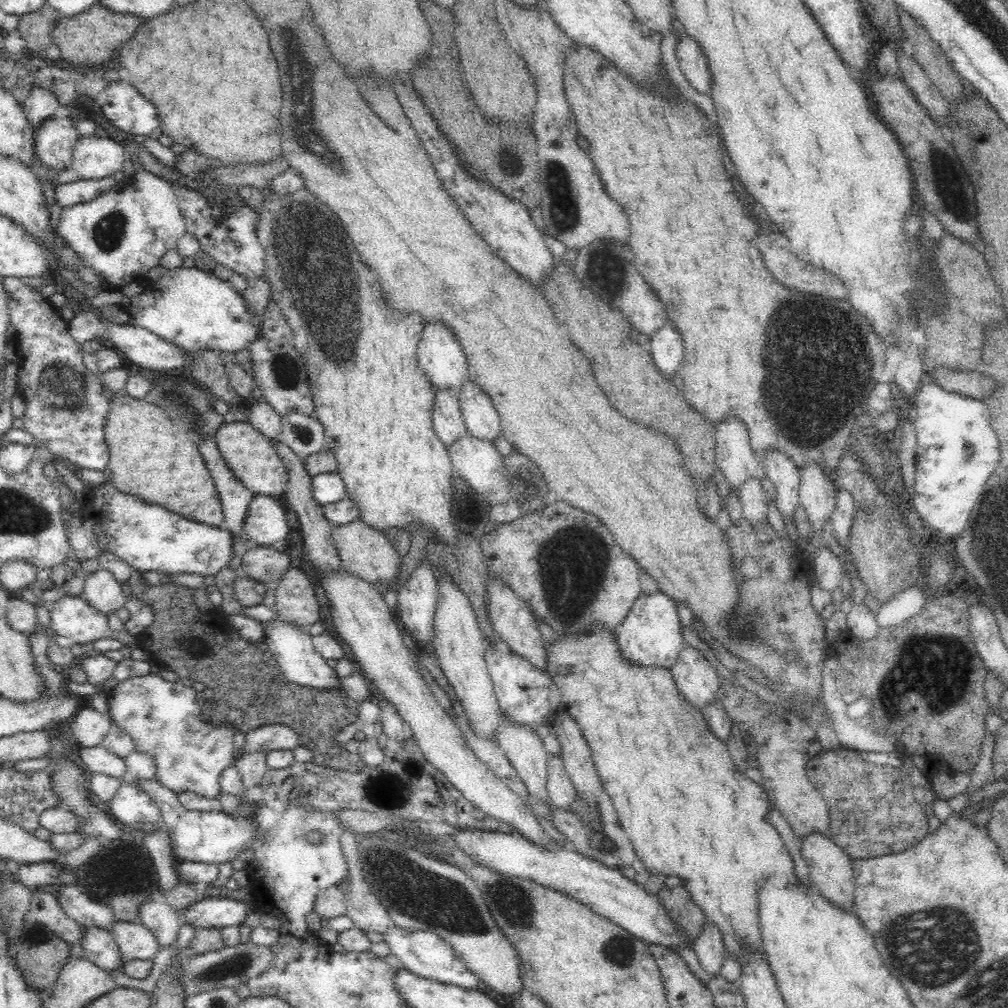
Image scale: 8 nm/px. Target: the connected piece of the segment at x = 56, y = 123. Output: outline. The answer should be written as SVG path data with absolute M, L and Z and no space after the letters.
M50 116L38 126L36 132L36 158L40 164L68 169L71 166L73 148L80 134L70 116Z

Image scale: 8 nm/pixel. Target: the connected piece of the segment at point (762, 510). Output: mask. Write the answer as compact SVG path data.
M752 477L744 482L738 490L738 498L742 504L742 518L748 520L756 528L768 520L768 498L762 488L761 479Z

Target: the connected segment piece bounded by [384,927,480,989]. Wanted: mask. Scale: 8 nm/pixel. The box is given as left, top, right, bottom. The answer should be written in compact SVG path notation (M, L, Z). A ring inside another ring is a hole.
M404 928L388 929L384 941L390 947L391 954L398 957L406 969L424 979L457 985L464 989L474 989L480 982L478 978L459 960L452 946L432 931L409 931Z

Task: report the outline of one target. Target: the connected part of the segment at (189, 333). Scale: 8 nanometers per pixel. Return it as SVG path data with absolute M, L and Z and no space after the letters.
M198 266L167 269L167 273L154 282L142 294L130 298L128 314L134 318L132 324L168 340L190 357L202 349L214 349L224 354L245 355L245 351L260 334L261 315L254 315L244 301L244 293L234 289L227 280L209 273Z

